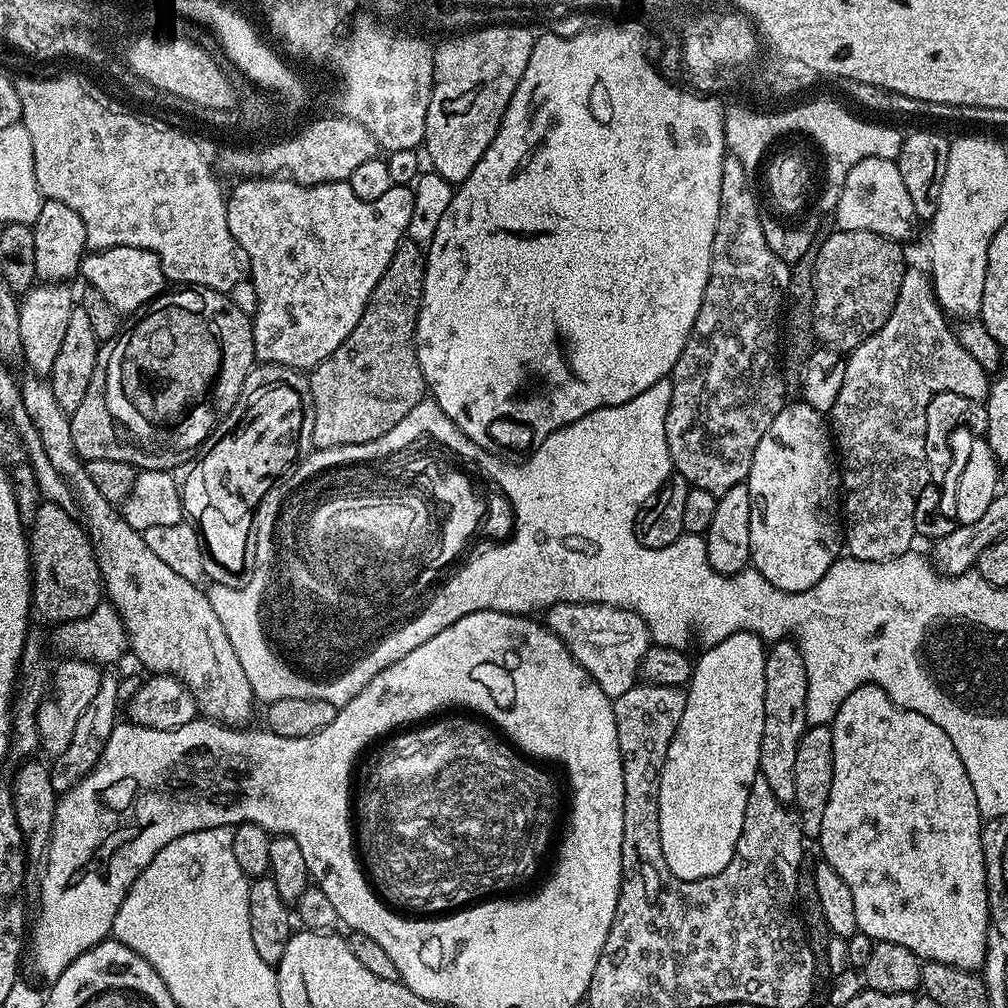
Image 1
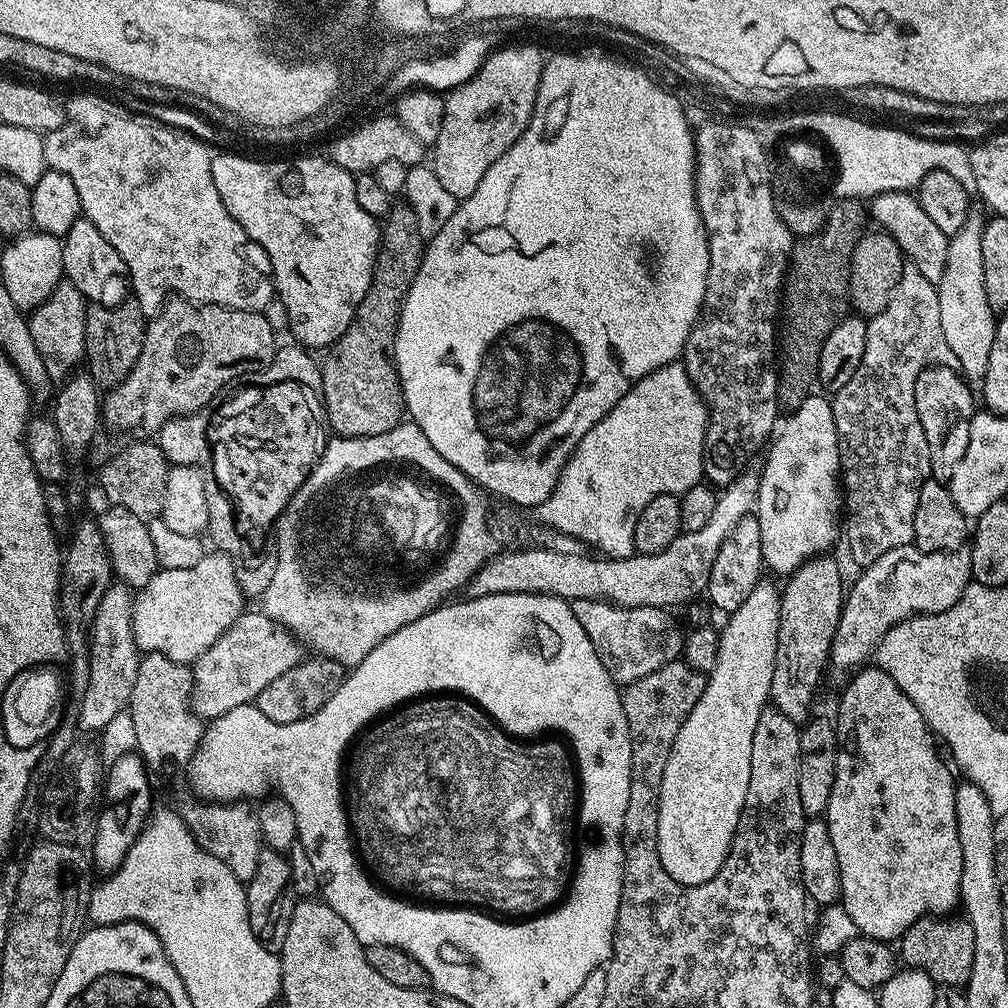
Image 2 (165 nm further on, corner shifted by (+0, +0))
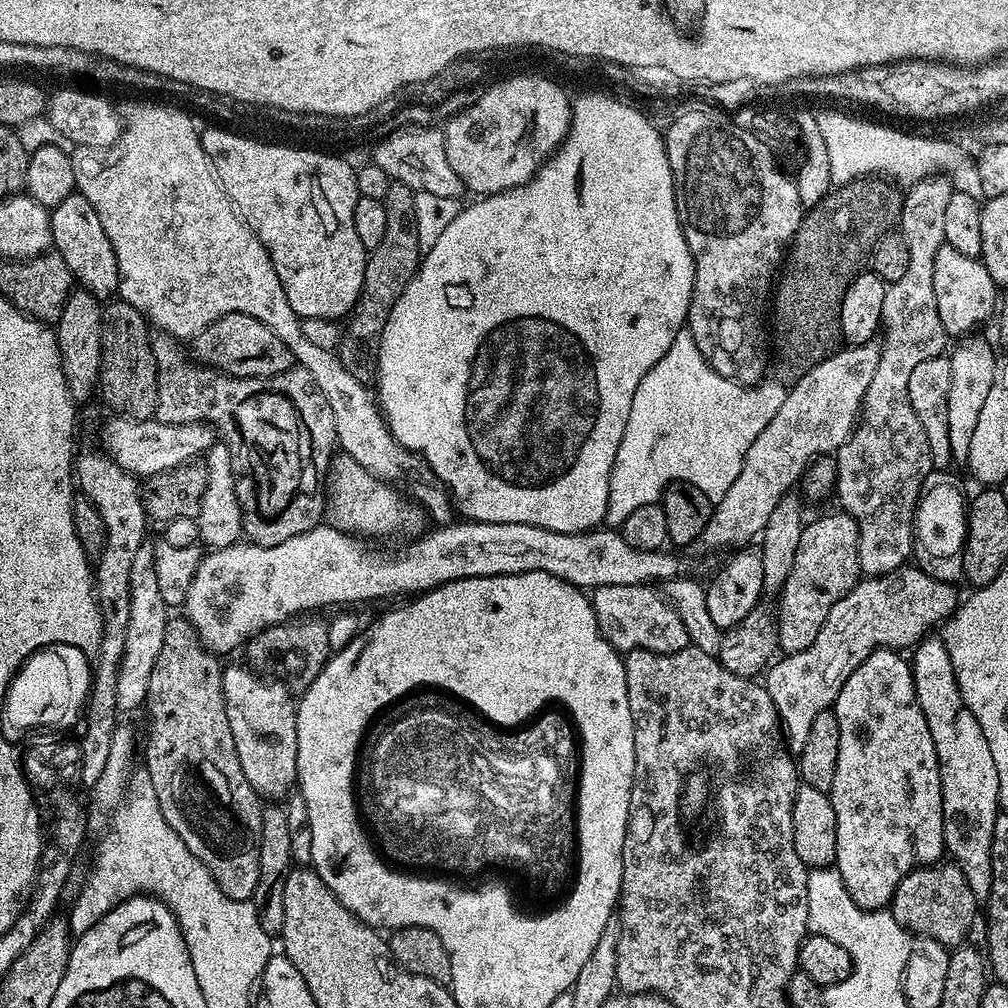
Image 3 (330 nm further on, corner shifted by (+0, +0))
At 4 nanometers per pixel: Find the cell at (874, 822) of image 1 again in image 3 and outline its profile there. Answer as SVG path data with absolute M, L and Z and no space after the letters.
M880 648L877 652L872 652L870 658L866 658L866 662L862 662L862 666L858 666L858 670L850 674L850 678L846 678L846 686L842 686L834 705L838 718L838 770L834 770L834 782L830 793L834 806L834 818L838 818L838 850L834 867L840 873L842 882L846 886L847 899L855 907L857 904L858 907L864 908L863 910L880 910L891 905L894 890L907 872L911 872L917 866L931 866L937 863L946 852L942 786L940 785L940 767L934 750L934 738L930 738L930 726L922 714L916 697L911 663L900 656L903 655L899 651L890 648Z

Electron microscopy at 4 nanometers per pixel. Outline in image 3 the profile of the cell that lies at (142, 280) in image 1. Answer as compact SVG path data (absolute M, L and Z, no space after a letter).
M78 191L62 198L56 208L50 212L50 230L52 231L52 248L70 266L73 281L79 287L92 292L97 298L115 297L120 287L118 260L114 258L114 246L110 246L110 238L106 238L106 230L102 230L102 222L98 222L98 214L94 214L94 206L86 202L86 198Z

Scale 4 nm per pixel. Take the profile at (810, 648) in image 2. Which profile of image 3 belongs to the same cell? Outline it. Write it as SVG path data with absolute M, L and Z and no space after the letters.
M843 510L828 512L812 520L800 529L798 554L794 554L794 566L790 566L790 578L778 594L778 642L780 652L801 652L818 638L826 614L862 579L858 558L858 522Z

